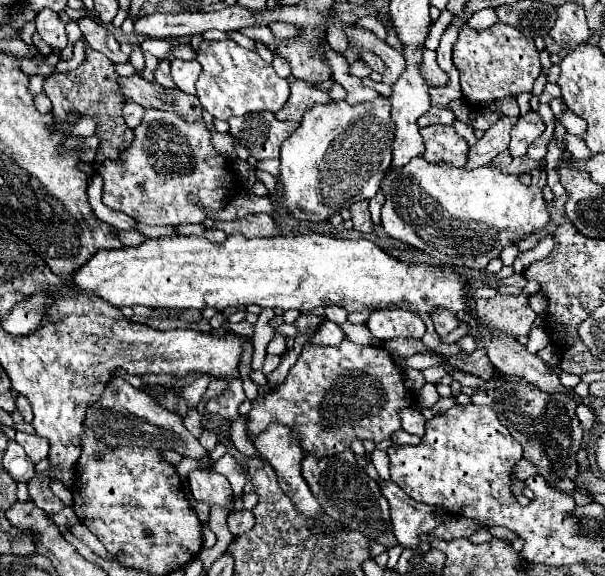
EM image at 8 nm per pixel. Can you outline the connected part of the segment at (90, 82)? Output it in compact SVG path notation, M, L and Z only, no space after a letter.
M85 40L83 44L85 44L85 60L81 62L81 66L67 74L47 76L43 82L43 92L53 102L53 116L57 122L65 122L69 114L77 114L81 118L87 116L97 122L95 134L99 136L99 148L93 162L93 166L97 168L105 160L117 160L121 152L127 150L127 146L131 146L135 134L123 120L121 110L125 100L123 100L123 94L119 94L119 74L115 72L115 66L103 54L99 54L97 50L91 50Z

